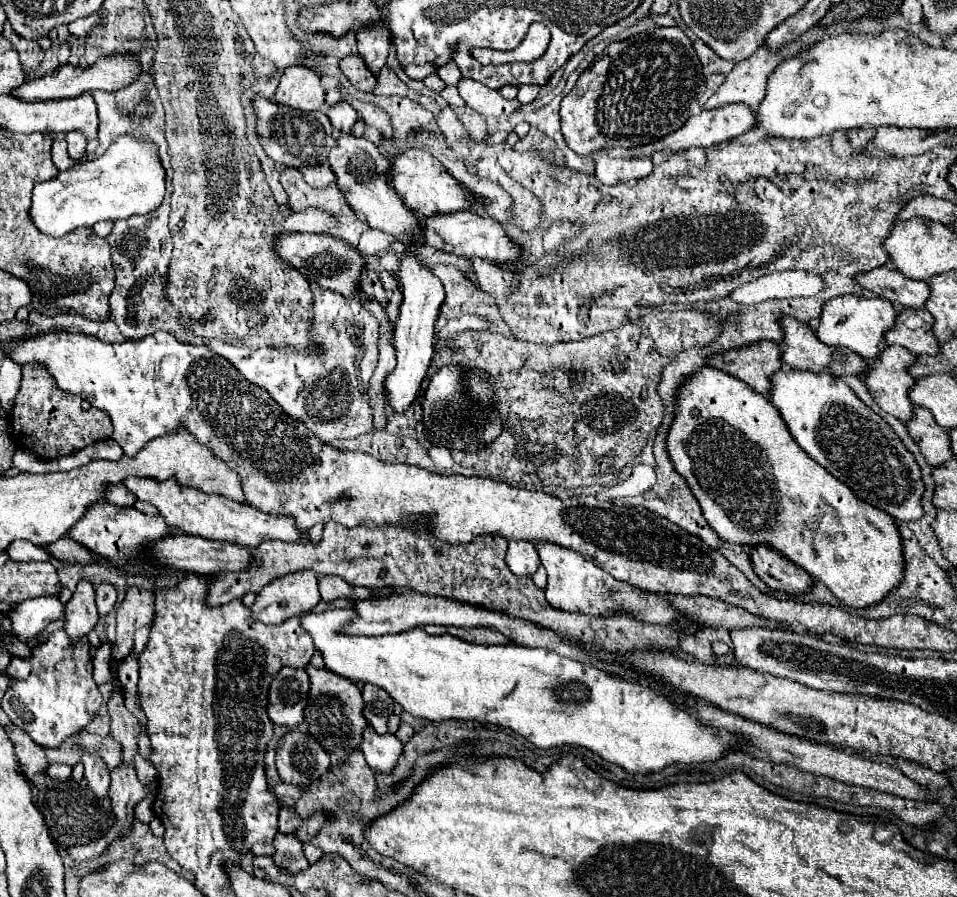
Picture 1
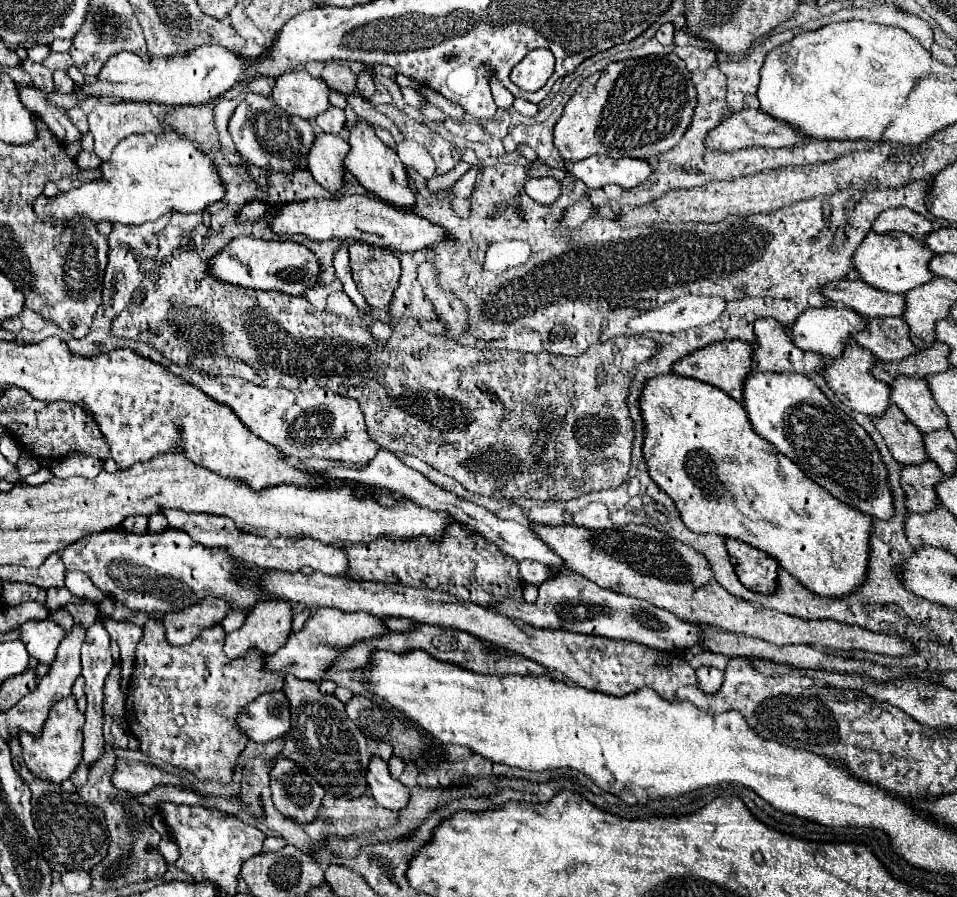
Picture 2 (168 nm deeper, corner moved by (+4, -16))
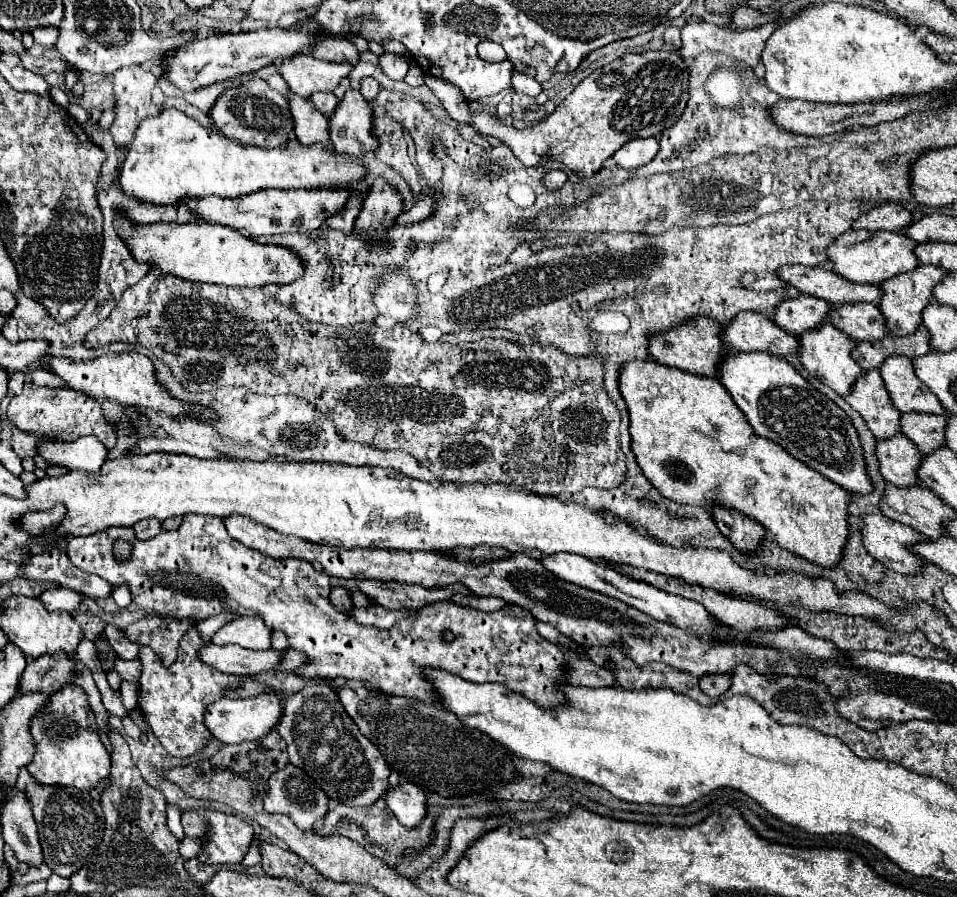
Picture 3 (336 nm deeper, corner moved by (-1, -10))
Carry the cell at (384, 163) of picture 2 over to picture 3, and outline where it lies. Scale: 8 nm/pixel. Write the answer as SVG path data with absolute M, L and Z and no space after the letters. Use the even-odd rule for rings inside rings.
M350 88L330 116L330 142L336 152L348 154L350 158L362 158L366 152L376 152L378 142L372 136L372 106L362 98L358 90Z

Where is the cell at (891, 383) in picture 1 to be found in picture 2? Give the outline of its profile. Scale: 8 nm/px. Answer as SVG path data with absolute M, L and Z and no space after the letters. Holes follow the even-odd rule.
M849 344L849 348L845 350L845 356L841 356L841 360L829 360L827 368L823 370L823 376L825 376L827 384L839 396L839 400L845 406L849 406L851 410L857 410L857 412L867 414L871 418L885 416L885 410L889 410L889 406L891 406L889 386L885 382L873 378L873 374L871 374L871 368L877 362L879 362L877 356L869 354L867 348L863 348L859 344Z

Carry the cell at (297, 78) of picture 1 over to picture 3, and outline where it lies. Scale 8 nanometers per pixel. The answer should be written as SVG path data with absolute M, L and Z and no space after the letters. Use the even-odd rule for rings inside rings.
M300 52L280 66L280 74L294 94L310 98L314 92L332 92L352 68L350 62L322 62L312 54Z

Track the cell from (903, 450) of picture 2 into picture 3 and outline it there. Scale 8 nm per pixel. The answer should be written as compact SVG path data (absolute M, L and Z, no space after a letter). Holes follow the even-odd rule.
M868 370L858 376L844 400L862 416L876 438L890 438L890 434L900 432L900 412L890 402L878 370Z

